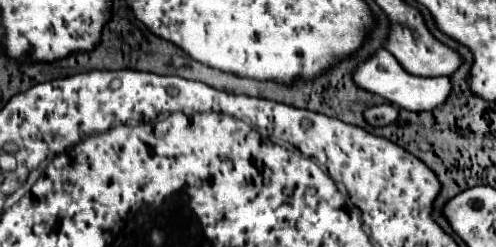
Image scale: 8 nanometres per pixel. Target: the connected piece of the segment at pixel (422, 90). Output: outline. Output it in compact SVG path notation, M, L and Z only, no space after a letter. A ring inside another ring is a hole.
M380 49L372 59L362 63L354 73L354 81L362 89L368 89L368 91L388 99L392 105L408 109L408 111L432 111L438 105L442 105L444 99L448 99L448 95L452 95L452 79L450 77L408 75L408 71L404 71L404 67L400 67L398 59L392 53L388 53L386 49Z

